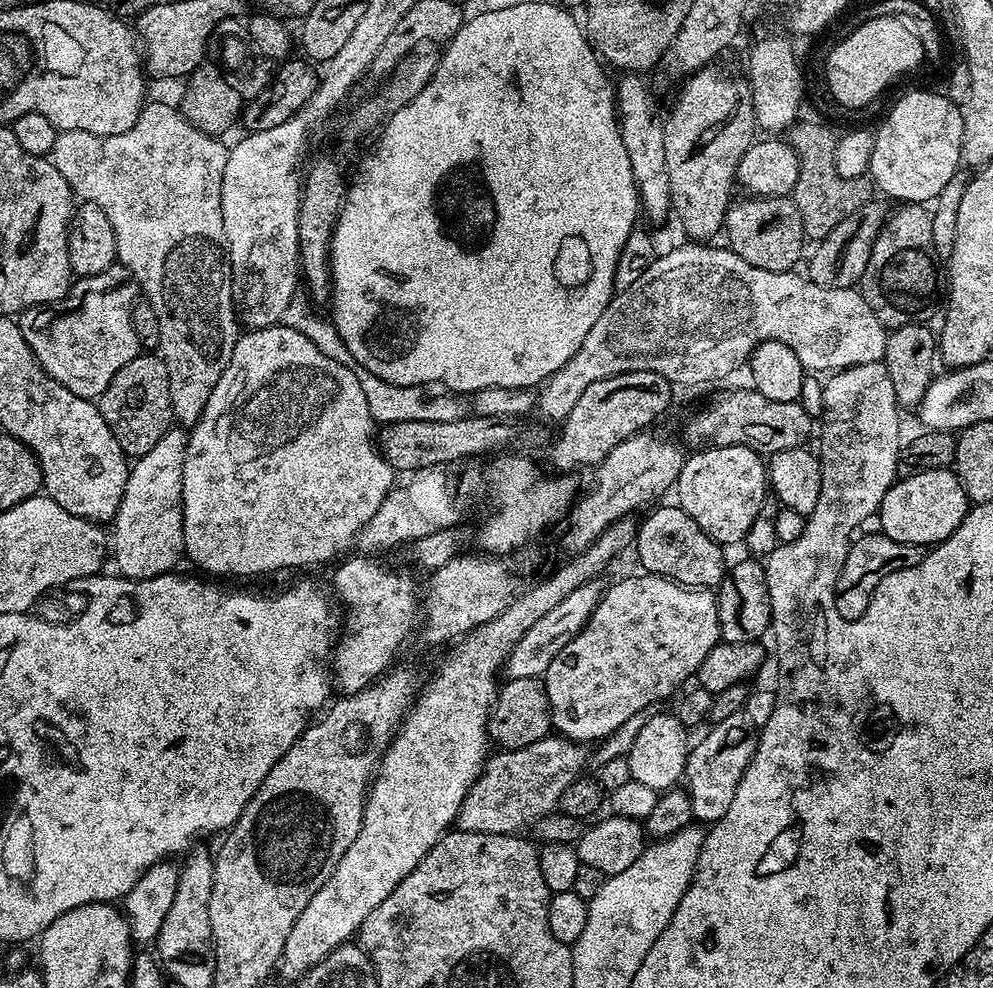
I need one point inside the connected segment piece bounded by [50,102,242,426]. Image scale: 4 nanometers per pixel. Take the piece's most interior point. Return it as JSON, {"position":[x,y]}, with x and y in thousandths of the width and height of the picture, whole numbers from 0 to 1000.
{"position":[161,185]}

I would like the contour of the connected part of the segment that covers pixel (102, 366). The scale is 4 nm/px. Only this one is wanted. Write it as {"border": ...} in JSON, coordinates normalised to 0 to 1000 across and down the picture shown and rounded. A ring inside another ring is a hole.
{"border":[[[104,275],[74,282],[73,290],[64,303],[39,312],[26,312],[18,320],[22,342],[26,342],[40,373],[62,391],[66,391],[70,399],[79,399],[92,406],[105,398],[107,391],[111,391],[111,383],[115,383],[115,379],[119,379],[119,374],[123,374],[127,366],[131,366],[143,356],[141,344],[135,336],[135,327],[132,325],[135,309],[134,288],[129,286],[130,288],[121,287],[118,291],[109,291],[110,281],[110,276]]]}

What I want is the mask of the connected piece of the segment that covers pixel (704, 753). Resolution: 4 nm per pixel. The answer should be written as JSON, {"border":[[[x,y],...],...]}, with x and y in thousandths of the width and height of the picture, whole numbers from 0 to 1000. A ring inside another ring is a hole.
{"border":[[[743,720],[727,731],[716,734],[714,741],[705,750],[696,754],[693,773],[689,776],[688,788],[693,789],[691,801],[697,813],[697,829],[709,836],[716,836],[735,820],[743,791],[747,791],[749,780],[759,767],[763,748],[763,737]]]}

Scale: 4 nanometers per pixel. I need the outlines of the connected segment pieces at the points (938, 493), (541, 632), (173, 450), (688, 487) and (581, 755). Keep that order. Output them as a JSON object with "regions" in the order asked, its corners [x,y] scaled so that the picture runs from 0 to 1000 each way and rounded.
{"regions":[[[[958,473],[928,474],[909,484],[911,486],[904,487],[905,485],[903,485],[889,495],[884,507],[886,538],[900,545],[900,549],[912,549],[927,553],[942,553],[957,540],[961,540],[961,536],[965,536],[965,532],[971,526],[977,513],[975,501],[971,499],[971,490],[963,483],[962,477]]],[[[589,593],[578,597],[578,601],[566,605],[562,613],[550,617],[550,621],[546,621],[546,626],[542,626],[542,630],[538,630],[538,634],[534,634],[534,638],[530,638],[530,642],[526,642],[526,646],[522,646],[522,650],[514,658],[506,677],[507,683],[513,688],[547,685],[554,670],[558,670],[562,658],[566,658],[570,650],[577,648],[598,621],[605,605],[605,600],[598,596],[599,594]]],[[[172,433],[167,440],[155,449],[153,455],[140,462],[130,475],[127,496],[124,497],[123,508],[113,527],[116,534],[111,549],[115,551],[115,565],[120,582],[131,587],[150,587],[151,584],[172,580],[185,560],[185,516],[182,512],[183,479],[186,476],[188,462],[188,438],[181,433]]],[[[751,451],[707,453],[690,465],[679,491],[680,498],[680,509],[707,532],[716,547],[726,553],[744,552],[756,536],[771,503],[771,470],[766,459]]],[[[563,743],[547,745],[534,755],[513,757],[492,764],[487,778],[479,788],[459,825],[458,837],[464,842],[489,844],[523,843],[524,838],[539,835],[553,823],[561,821],[570,796],[574,796],[589,780],[593,758],[587,752],[570,749]]]]}

